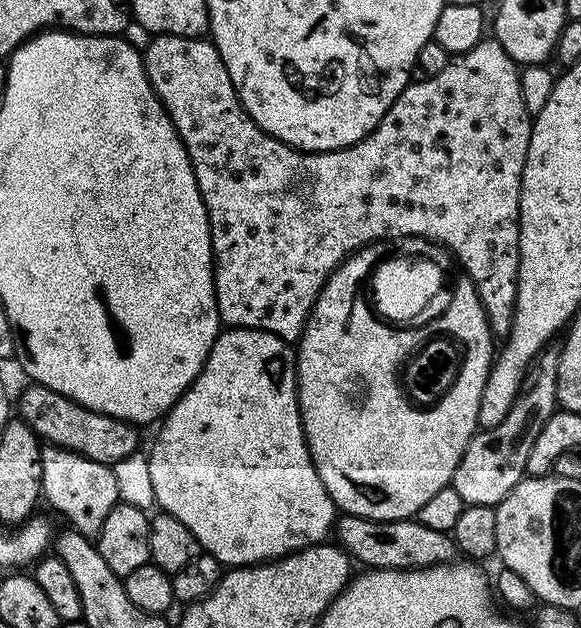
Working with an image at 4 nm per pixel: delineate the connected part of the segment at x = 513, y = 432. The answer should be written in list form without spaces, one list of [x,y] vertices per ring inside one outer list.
[[[543,350],[526,368],[522,388],[514,398],[512,409],[508,409],[508,417],[504,417],[500,425],[479,430],[466,446],[466,451],[454,470],[452,485],[467,505],[497,508],[526,475],[528,453],[532,453],[532,445],[536,445],[540,429],[548,425],[558,407],[558,351],[550,350]]]

